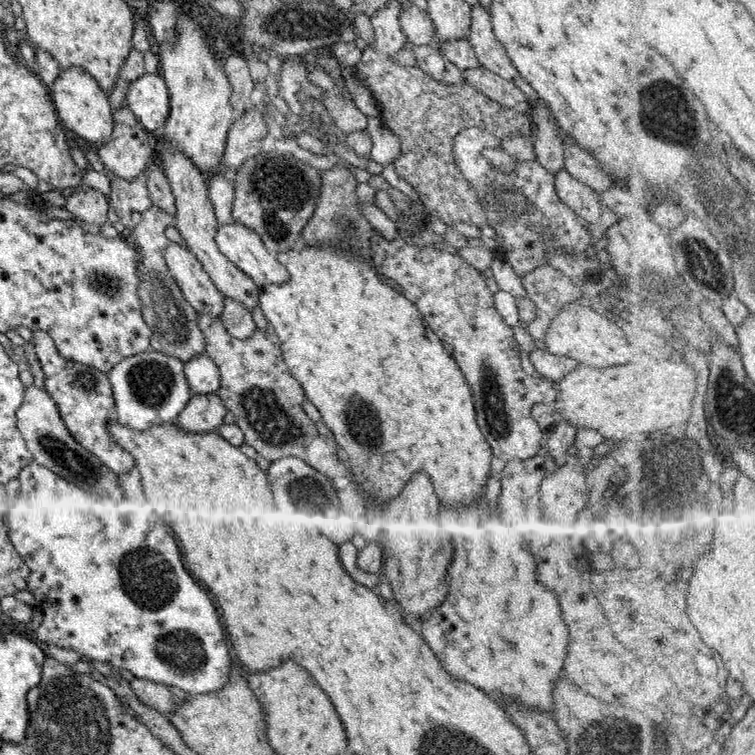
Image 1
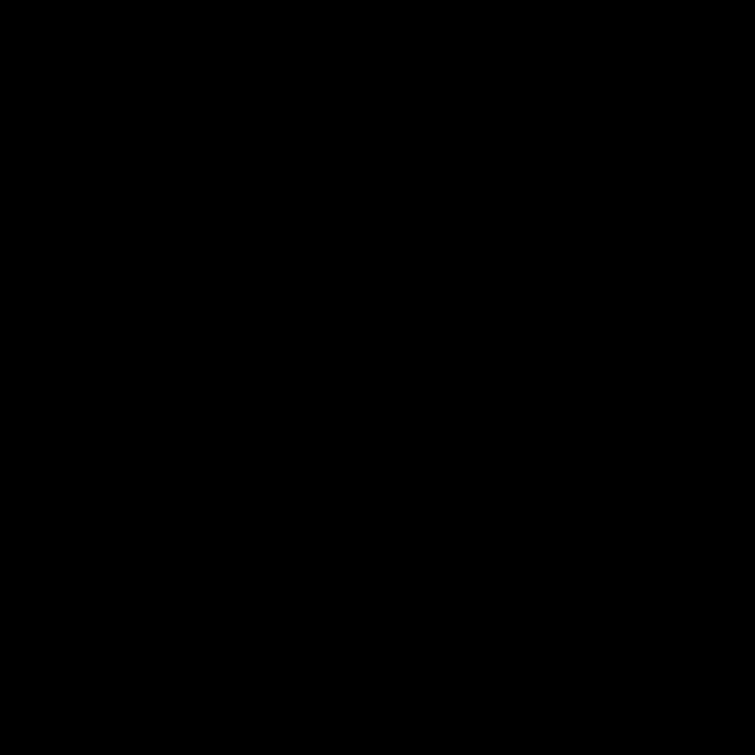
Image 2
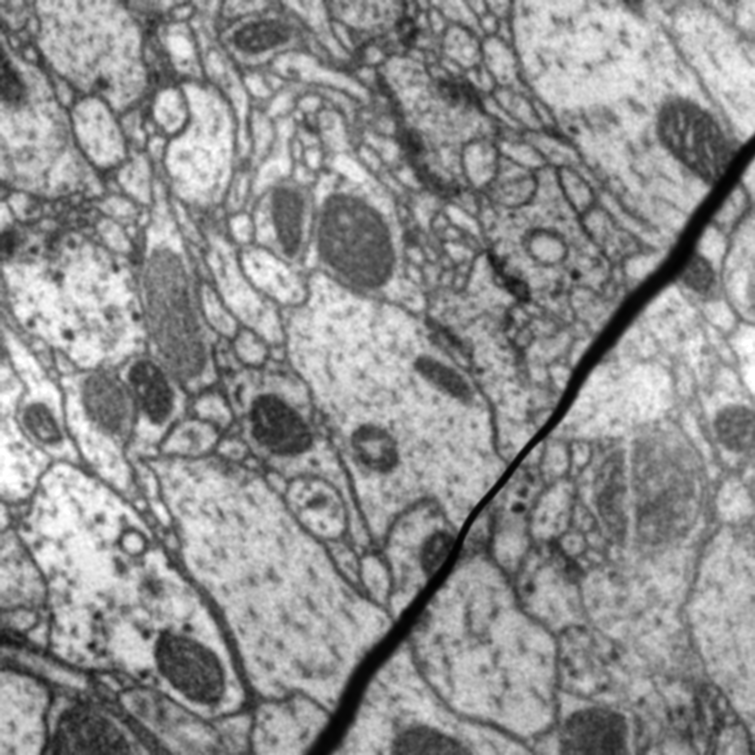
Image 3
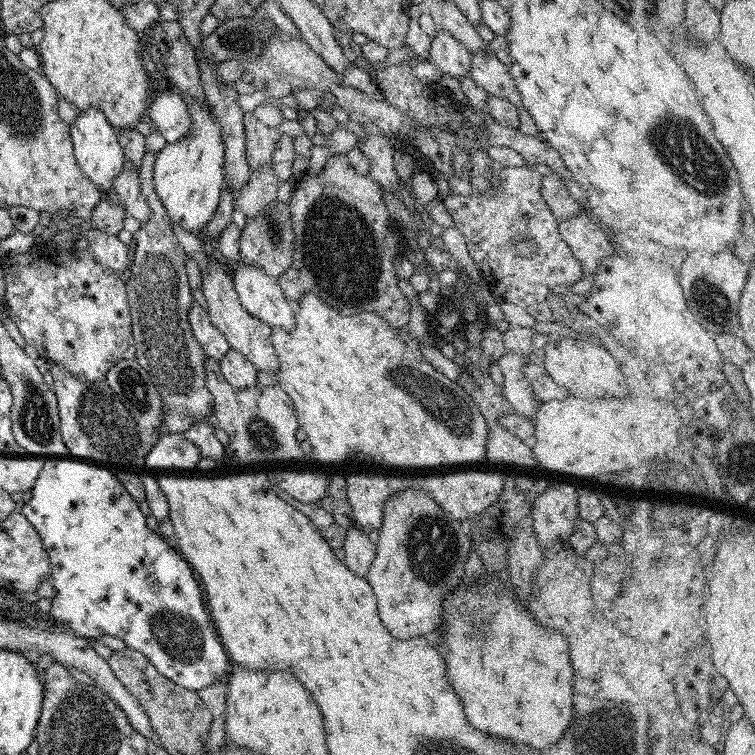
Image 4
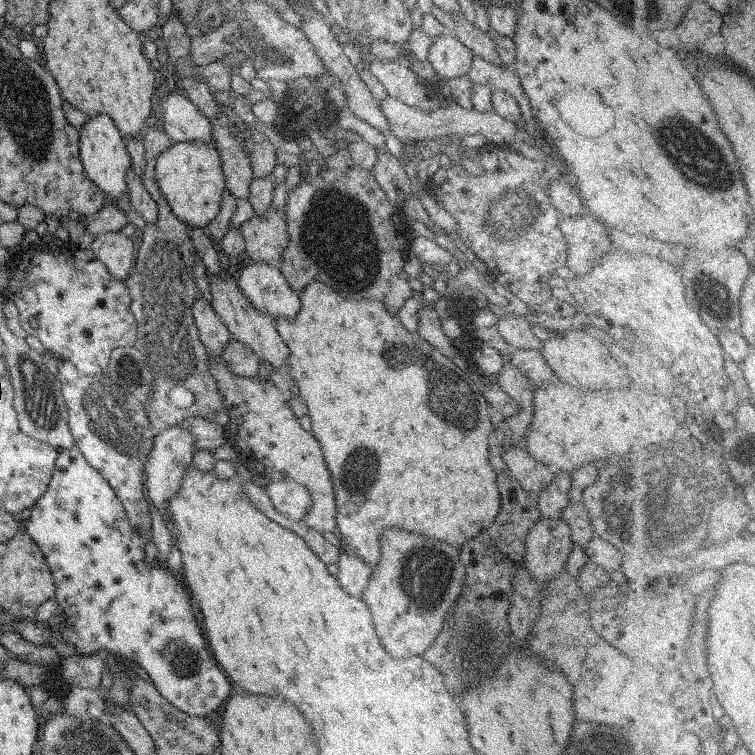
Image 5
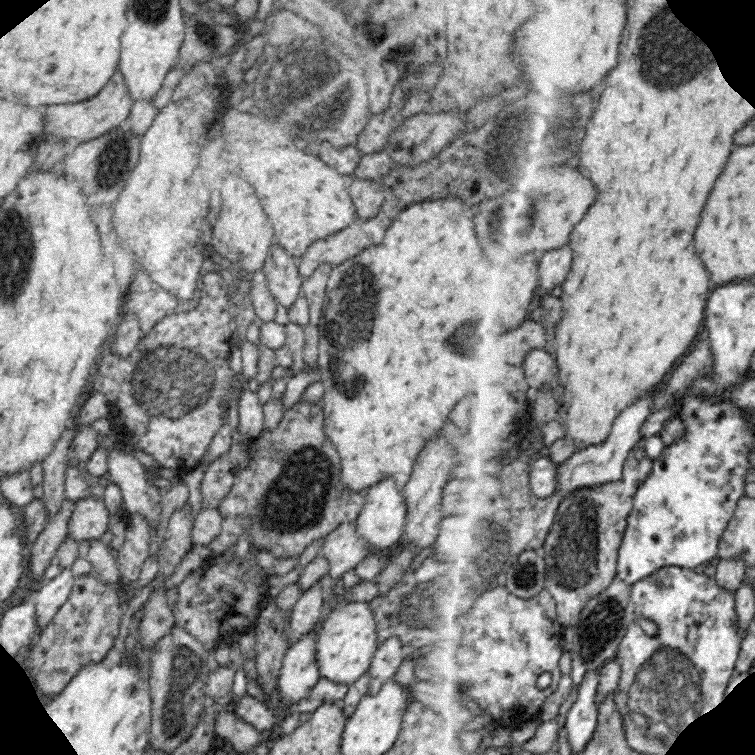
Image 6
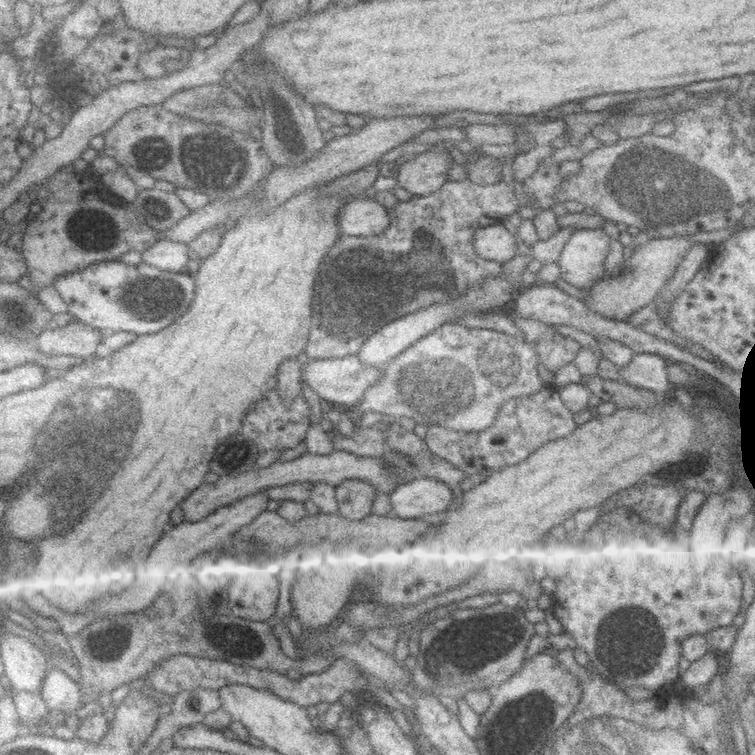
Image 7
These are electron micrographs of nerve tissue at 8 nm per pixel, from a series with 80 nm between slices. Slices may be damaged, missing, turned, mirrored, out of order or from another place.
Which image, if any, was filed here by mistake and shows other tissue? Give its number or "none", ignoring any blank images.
7

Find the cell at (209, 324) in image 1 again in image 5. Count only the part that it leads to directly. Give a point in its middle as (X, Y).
(262, 429)

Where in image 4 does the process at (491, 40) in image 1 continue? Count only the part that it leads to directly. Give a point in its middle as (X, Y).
(486, 70)

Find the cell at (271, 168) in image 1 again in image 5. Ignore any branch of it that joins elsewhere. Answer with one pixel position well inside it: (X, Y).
(265, 237)

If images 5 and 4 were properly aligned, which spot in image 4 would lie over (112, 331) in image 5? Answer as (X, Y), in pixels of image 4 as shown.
(111, 343)

